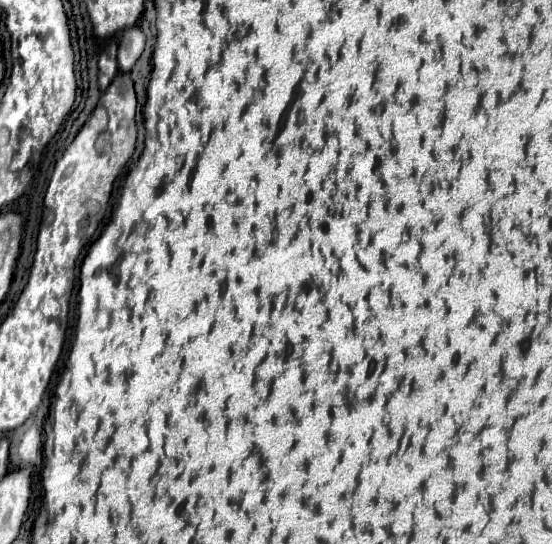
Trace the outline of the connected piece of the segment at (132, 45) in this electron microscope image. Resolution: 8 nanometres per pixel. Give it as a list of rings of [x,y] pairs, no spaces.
[[[134,25],[134,29],[124,29],[122,31],[120,49],[118,49],[120,71],[130,71],[132,69],[132,65],[136,63],[136,59],[144,51],[144,41],[146,41],[146,35],[142,33],[142,29],[138,25]]]

